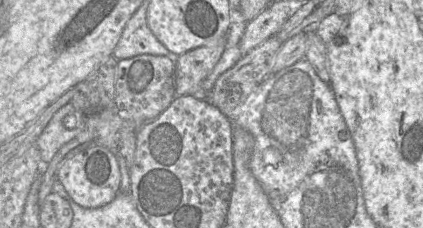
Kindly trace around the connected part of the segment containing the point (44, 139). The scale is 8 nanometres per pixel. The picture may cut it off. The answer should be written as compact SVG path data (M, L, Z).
M70 102L62 106L37 138L35 145L40 152L42 166L48 165L59 149L82 131L82 128L66 129L62 124L63 118L74 112L75 109Z

